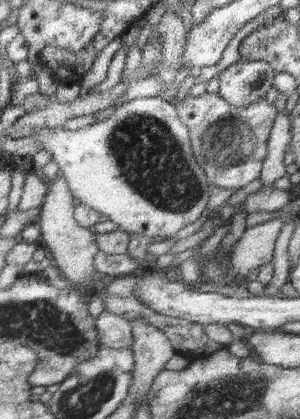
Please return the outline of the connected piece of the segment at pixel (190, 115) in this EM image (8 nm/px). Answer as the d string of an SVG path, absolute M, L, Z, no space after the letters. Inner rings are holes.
M219 92L186 96L177 106L180 120L191 131L192 150L216 188L238 189L259 180L275 118L279 113L273 103L263 96L245 107L230 104Z

